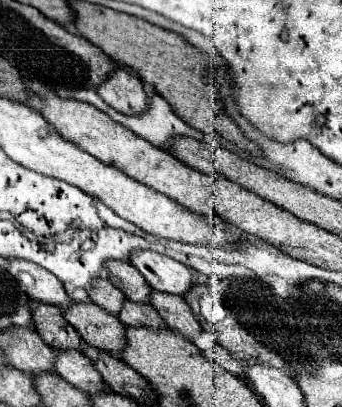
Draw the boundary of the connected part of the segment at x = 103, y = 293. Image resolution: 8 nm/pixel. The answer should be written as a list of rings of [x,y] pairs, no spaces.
[[[108,279],[94,281],[94,285],[90,285],[88,289],[88,295],[92,303],[104,307],[110,315],[118,315],[122,301],[124,301],[124,295]]]

